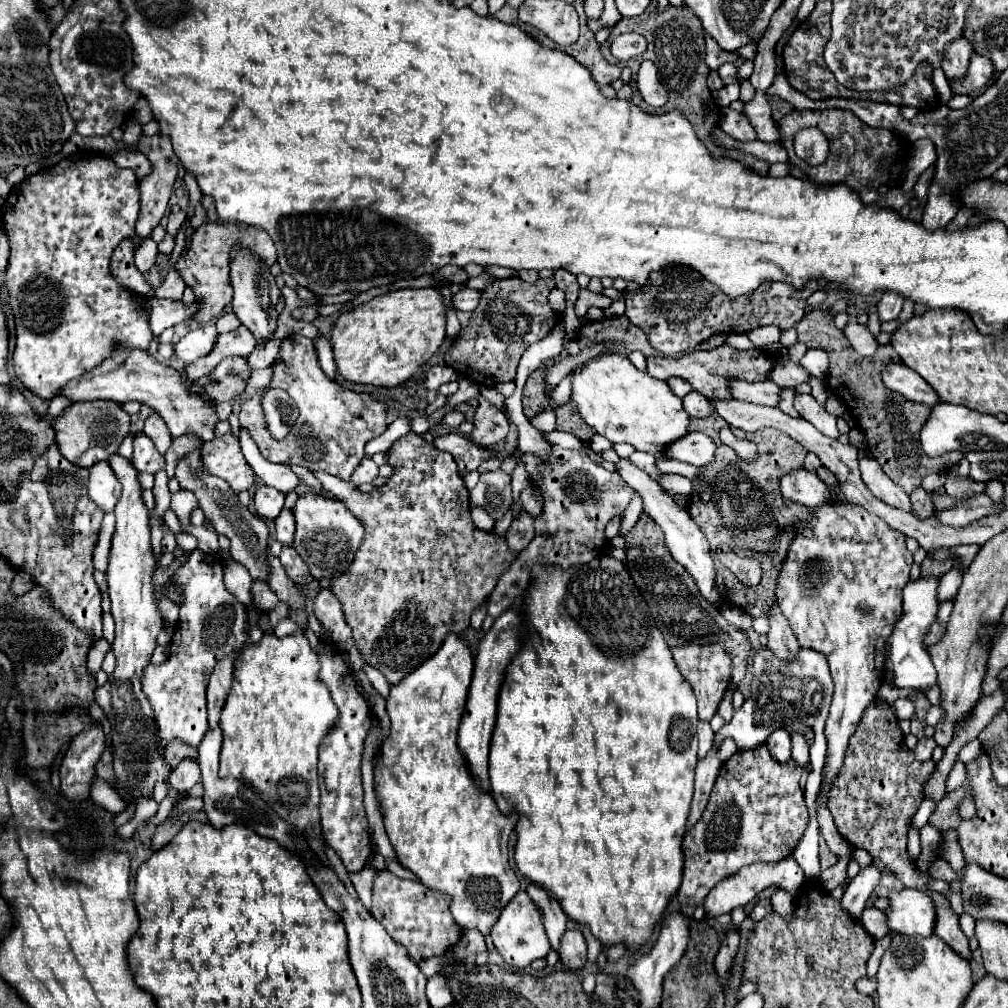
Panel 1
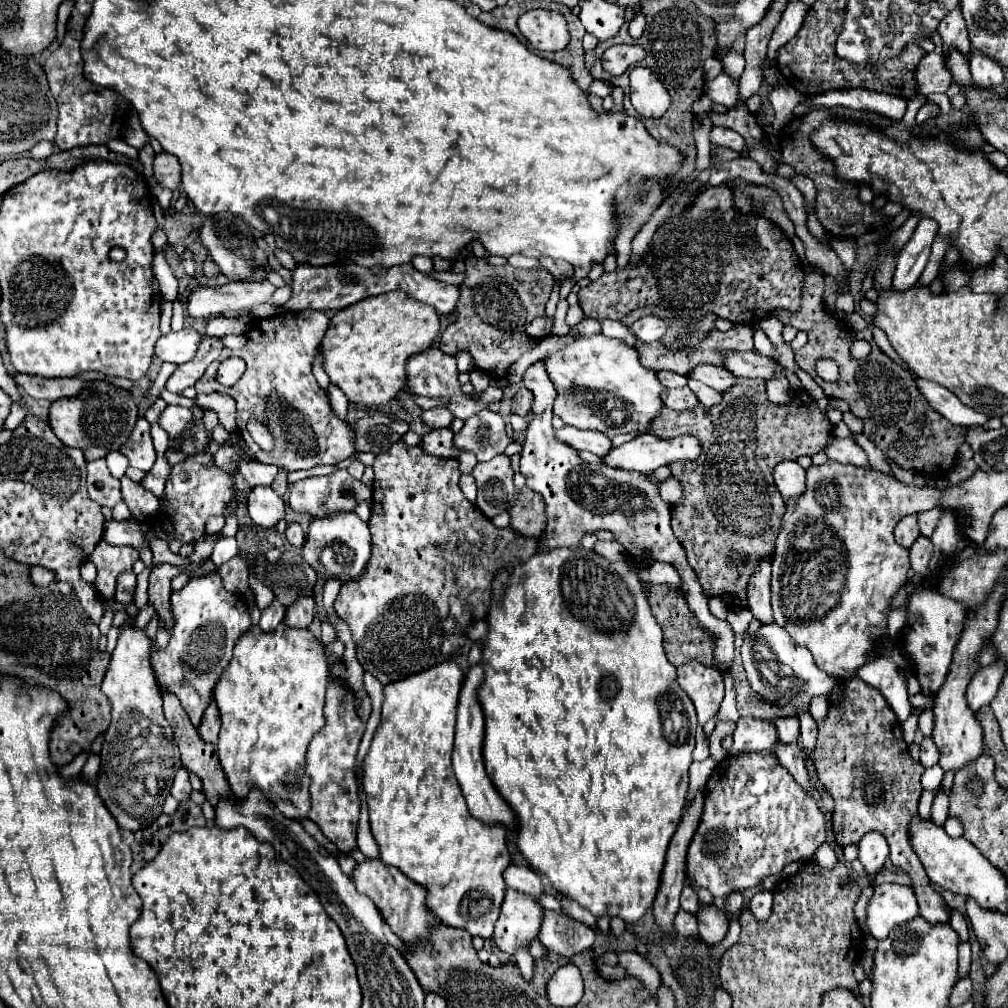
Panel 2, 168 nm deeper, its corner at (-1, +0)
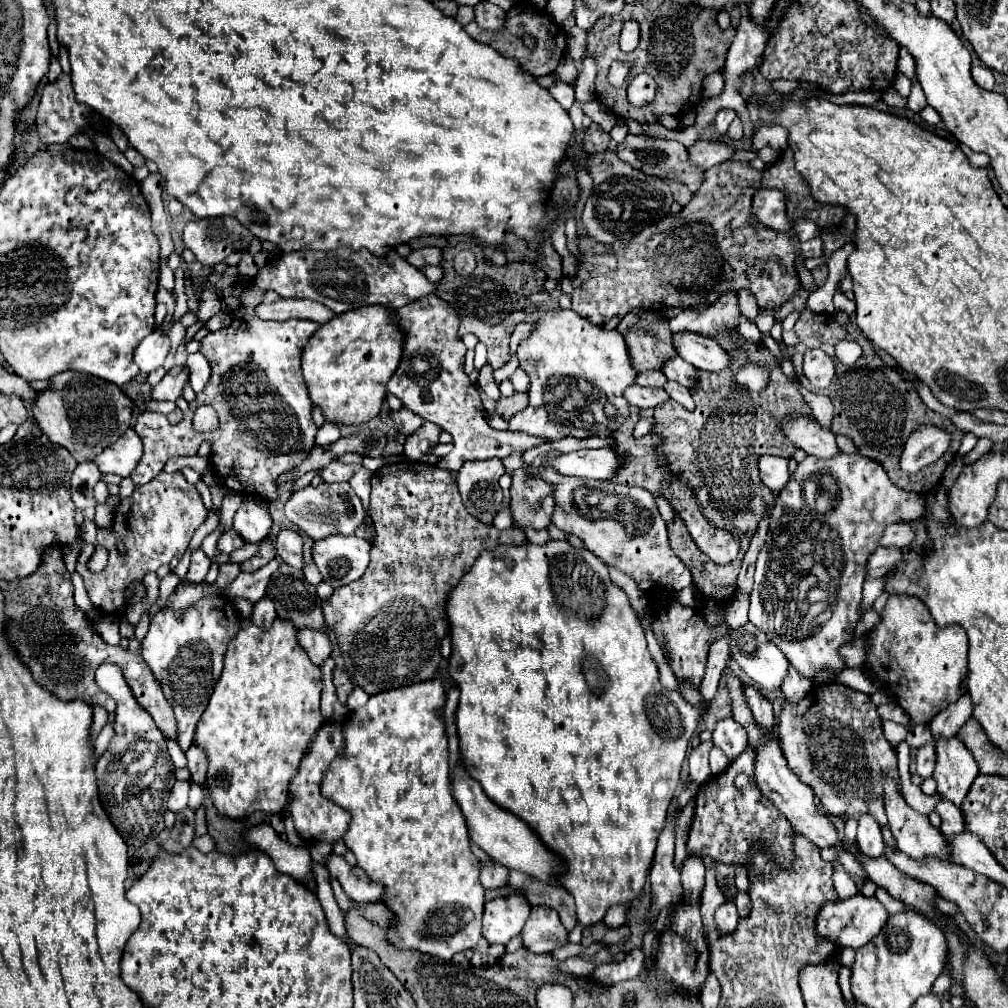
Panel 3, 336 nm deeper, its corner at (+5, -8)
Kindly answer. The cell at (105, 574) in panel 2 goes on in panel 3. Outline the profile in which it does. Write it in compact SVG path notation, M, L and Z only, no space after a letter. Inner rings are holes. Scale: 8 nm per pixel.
M180 471L176 473L158 473L148 485L140 485L134 489L134 493L128 499L122 499L114 513L114 523L110 527L98 529L98 543L104 545L110 551L108 567L102 573L88 573L86 561L90 557L90 545L84 545L76 571L82 575L86 593L92 601L92 605L102 613L124 613L126 607L126 589L134 581L142 581L148 571L156 571L160 565L170 563L174 557L180 559L186 553L186 547L194 535L194 531L200 527L200 523L206 519L206 507L196 491L194 485L190 485ZM116 543L126 543L128 549L128 561L122 561Z

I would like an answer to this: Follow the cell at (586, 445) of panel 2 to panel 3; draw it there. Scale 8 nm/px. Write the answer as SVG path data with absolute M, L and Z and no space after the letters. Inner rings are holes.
M428 295L412 301L412 305L394 309L392 315L398 319L398 325L404 333L404 345L400 365L388 381L388 391L396 395L404 403L404 407L414 411L422 419L436 423L452 435L454 449L446 457L438 459L438 467L458 471L464 461L490 457L504 459L512 451L528 451L534 445L550 441L526 433L496 431L486 423L478 389L464 373L466 345L458 337L460 321L452 305L448 305L438 295Z

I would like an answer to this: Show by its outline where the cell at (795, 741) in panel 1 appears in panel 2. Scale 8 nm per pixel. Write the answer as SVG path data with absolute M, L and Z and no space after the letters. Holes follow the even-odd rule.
M786 717L776 721L776 729L780 735L780 741L786 745L796 745L800 739L800 721L798 717Z

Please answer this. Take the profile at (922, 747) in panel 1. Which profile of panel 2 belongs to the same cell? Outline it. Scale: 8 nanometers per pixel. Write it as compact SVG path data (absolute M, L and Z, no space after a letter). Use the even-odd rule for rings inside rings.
M924 737L922 745L920 745L920 763L924 767L932 767L938 763L938 747L934 745L932 737Z

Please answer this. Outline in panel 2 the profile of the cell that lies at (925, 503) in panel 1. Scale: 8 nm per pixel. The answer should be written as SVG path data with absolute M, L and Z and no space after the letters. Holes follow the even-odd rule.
M916 513L902 517L902 521L898 521L898 525L894 529L894 537L902 547L910 547L918 535L920 535L920 529L918 529L918 515Z

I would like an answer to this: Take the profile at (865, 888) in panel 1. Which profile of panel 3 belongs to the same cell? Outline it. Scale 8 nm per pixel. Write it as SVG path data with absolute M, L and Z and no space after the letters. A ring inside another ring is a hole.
M872 815L858 817L858 849L868 857L882 857L884 855L884 839L880 833L880 825Z

